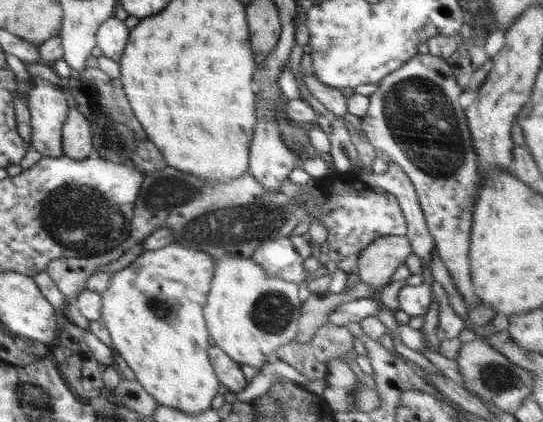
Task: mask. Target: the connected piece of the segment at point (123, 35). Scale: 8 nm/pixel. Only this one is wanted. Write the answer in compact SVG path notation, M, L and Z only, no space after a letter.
M112 16L98 27L96 47L100 48L103 56L119 62L126 49L130 31L123 20Z

